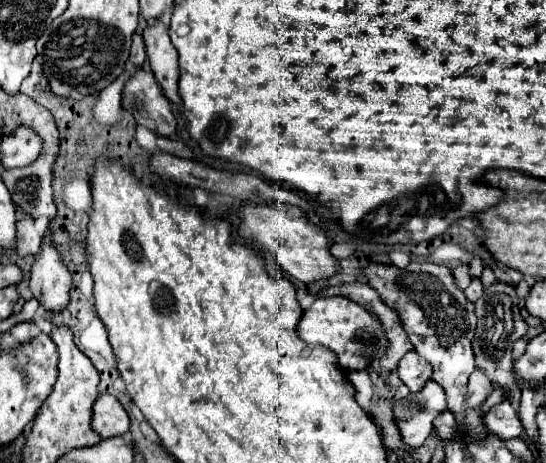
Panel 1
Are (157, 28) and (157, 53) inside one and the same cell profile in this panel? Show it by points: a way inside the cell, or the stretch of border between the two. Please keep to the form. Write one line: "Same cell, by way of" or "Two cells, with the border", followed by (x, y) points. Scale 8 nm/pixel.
Same cell, by way of (159, 49)

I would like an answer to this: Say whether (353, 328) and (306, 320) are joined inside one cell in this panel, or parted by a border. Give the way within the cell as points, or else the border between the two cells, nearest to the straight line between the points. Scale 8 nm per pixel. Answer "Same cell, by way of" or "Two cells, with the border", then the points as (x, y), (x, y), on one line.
Same cell, by way of (335, 329)

